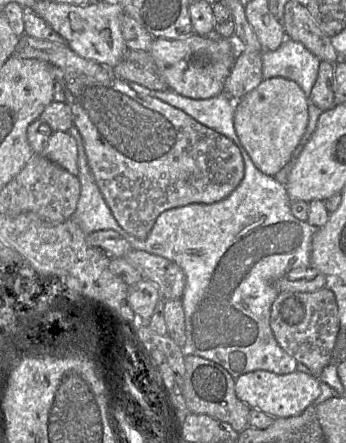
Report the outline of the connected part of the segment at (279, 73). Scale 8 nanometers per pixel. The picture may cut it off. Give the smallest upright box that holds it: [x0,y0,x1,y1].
[262,38,320,99]

